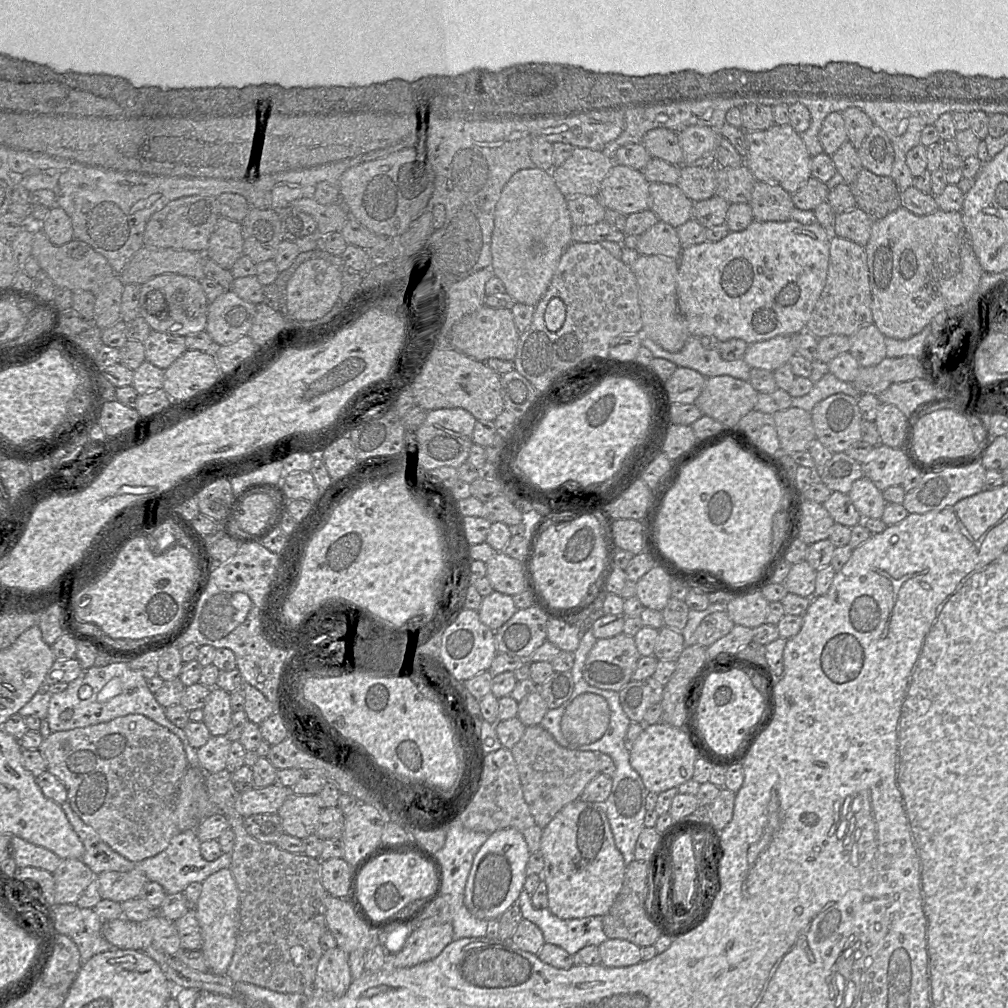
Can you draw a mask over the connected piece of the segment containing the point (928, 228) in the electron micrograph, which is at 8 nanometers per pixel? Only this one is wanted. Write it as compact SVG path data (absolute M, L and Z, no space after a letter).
M904 207L891 212L887 216L879 220L873 220L871 236L865 246L867 255L867 264L869 268L870 287L872 293L872 316L873 324L884 334L885 337L890 337L898 340L909 339L920 333L941 311L966 303L976 292L981 277L984 273L978 258L969 241L968 233L965 229L962 213L957 211L936 210L928 215L916 215Z

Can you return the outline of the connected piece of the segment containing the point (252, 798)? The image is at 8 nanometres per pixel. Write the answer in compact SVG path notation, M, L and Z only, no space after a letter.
M271 784L263 788L255 786L243 793L236 802L236 809L243 817L256 814L275 814L292 794L292 788Z

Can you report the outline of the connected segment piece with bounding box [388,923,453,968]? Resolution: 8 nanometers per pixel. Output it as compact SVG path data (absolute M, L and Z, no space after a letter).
M451 923L418 927L412 932L400 952L389 955L388 966L409 968L430 961L452 941Z

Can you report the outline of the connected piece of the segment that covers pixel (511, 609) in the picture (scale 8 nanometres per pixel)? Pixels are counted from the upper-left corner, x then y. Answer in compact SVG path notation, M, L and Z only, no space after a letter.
M498 591L484 596L478 609L482 623L493 631L501 627L517 611L512 596Z

